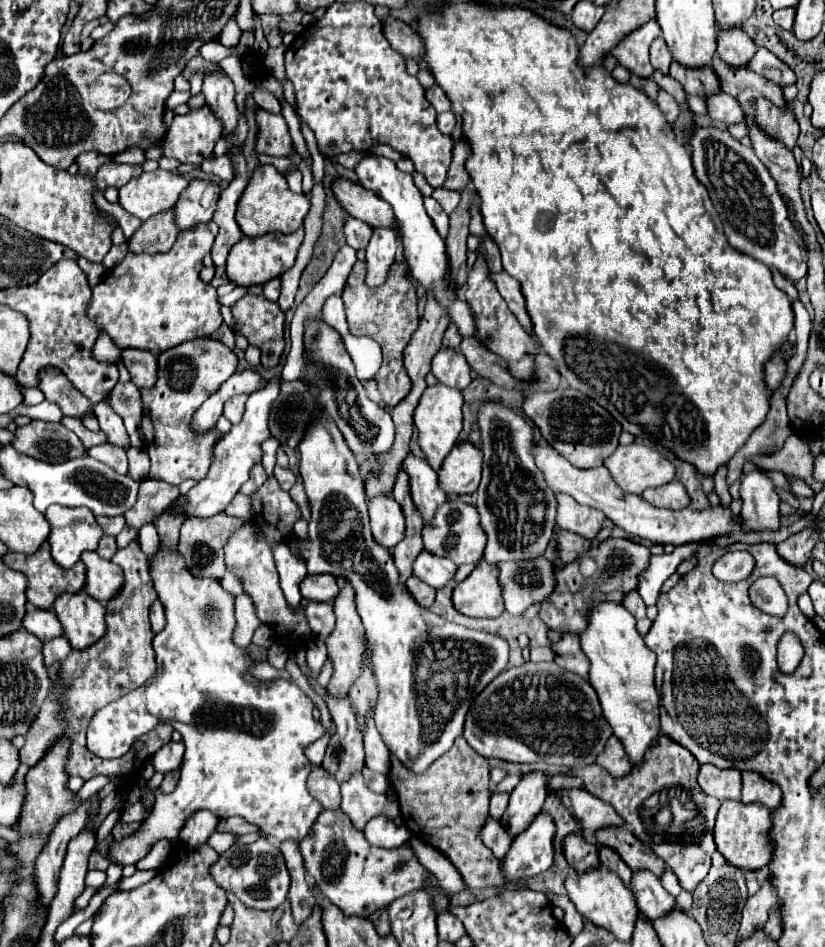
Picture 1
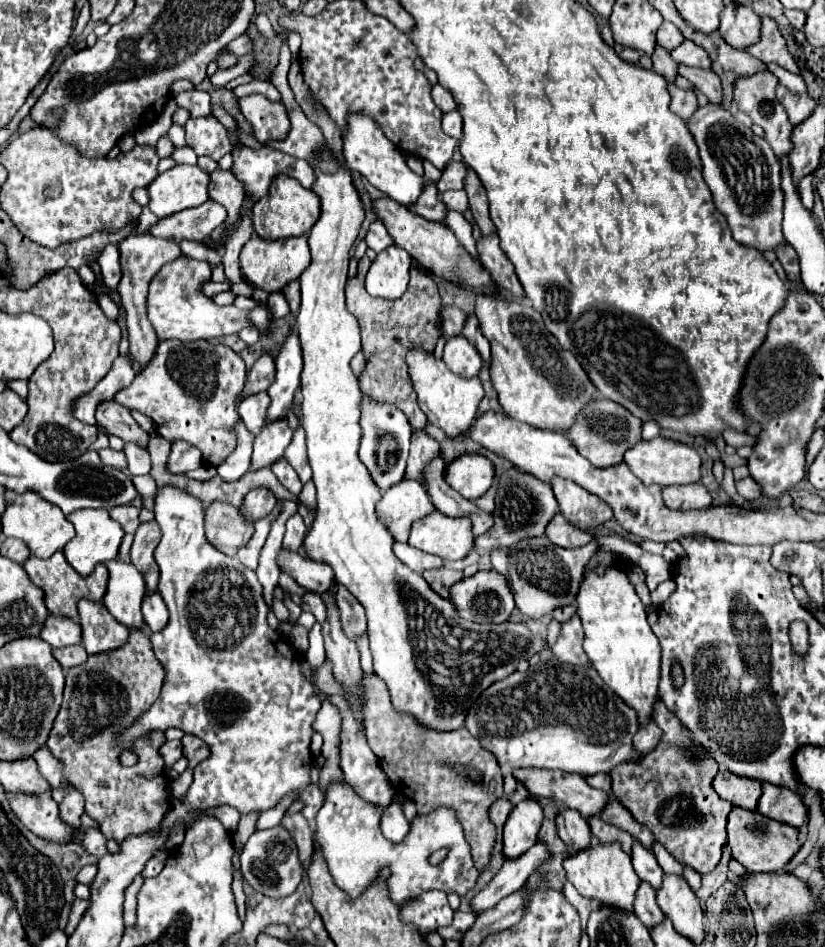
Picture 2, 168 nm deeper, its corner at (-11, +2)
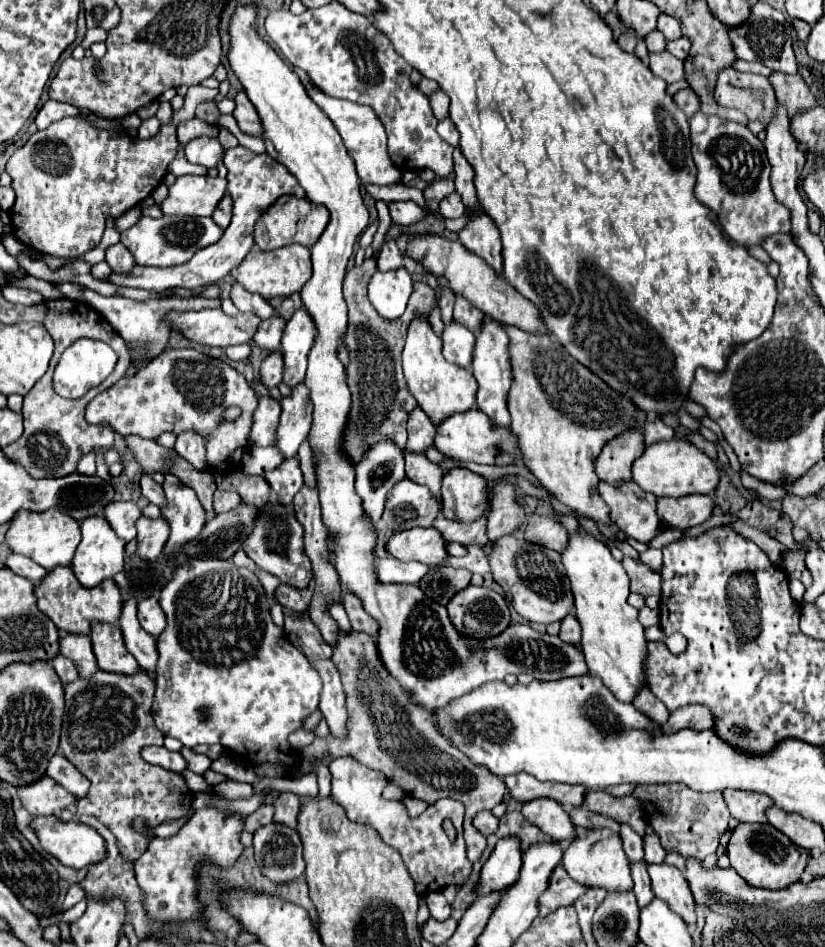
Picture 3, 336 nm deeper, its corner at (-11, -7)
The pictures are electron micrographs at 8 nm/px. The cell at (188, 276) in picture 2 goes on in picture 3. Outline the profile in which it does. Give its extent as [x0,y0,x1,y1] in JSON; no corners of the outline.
[169,309,259,347]

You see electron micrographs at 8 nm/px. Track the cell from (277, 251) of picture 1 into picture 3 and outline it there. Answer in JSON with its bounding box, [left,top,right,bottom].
[237,245,311,299]

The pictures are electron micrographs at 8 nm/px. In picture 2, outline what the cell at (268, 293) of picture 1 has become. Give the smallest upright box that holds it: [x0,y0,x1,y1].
[267,292,289,318]

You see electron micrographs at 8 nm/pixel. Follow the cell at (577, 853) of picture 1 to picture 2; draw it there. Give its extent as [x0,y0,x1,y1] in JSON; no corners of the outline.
[559,808,591,854]

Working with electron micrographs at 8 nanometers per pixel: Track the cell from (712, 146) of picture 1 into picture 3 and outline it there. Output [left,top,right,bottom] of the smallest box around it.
[691,111,791,247]

